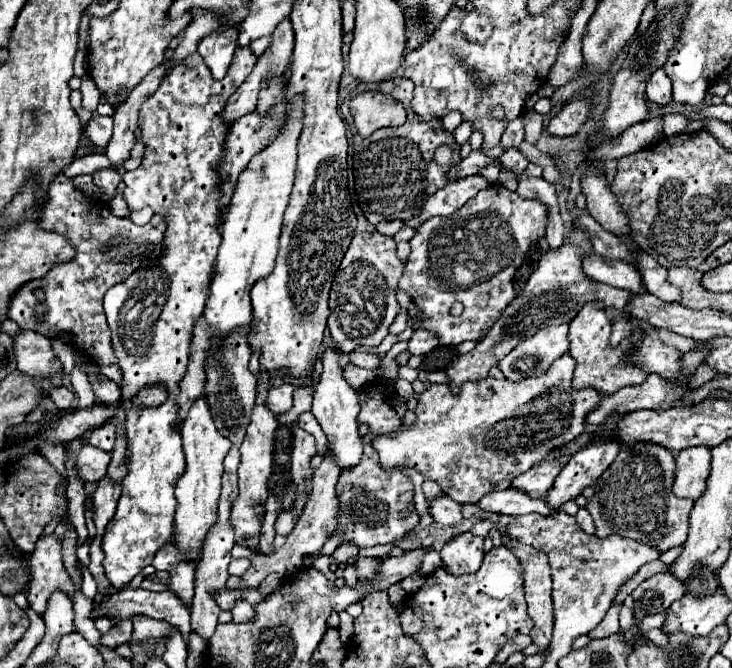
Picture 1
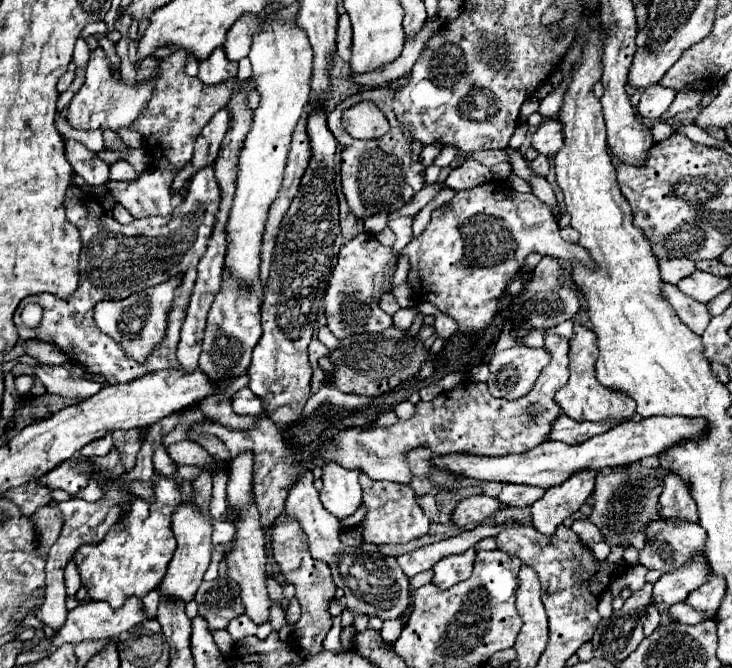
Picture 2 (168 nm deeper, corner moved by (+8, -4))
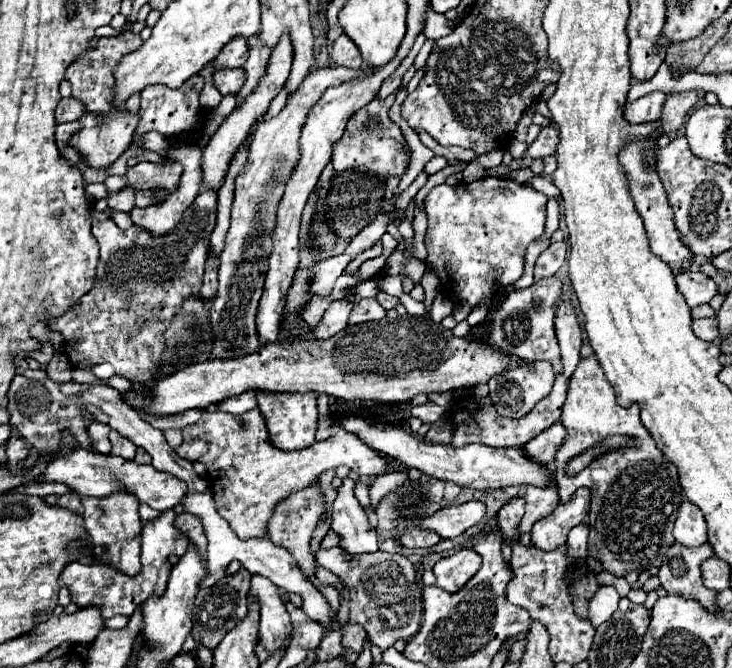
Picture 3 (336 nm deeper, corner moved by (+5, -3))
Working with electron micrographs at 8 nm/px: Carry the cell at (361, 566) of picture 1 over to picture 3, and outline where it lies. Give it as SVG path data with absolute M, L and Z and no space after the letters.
M339 547L319 549L317 563L327 567L331 573L349 587L351 593L351 621L367 629L369 639L381 651L387 651L395 645L397 639L407 641L421 627L423 599L421 589L417 587L413 563L399 553L369 553L369 555L349 555Z

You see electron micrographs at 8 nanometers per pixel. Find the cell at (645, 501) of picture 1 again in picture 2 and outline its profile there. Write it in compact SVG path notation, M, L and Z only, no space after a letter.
M664 516L650 520L644 528L648 544L640 550L640 564L648 570L670 572L698 550L704 550L706 532L696 522L674 522Z

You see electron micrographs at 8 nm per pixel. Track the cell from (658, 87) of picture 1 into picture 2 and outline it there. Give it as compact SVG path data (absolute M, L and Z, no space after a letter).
M652 84L642 92L638 112L648 120L658 120L676 98L676 92L672 88L664 88L662 84Z

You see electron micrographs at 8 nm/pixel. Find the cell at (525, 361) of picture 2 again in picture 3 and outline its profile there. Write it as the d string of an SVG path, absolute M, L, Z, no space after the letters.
M533 361L525 367L509 369L499 379L491 379L491 403L497 415L521 419L527 415L543 397L551 393L555 373L551 363Z

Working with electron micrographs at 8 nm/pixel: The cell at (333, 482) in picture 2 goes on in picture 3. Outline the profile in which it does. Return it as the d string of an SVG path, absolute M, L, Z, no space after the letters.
M343 479L339 495L333 503L333 525L331 529L341 537L339 547L349 555L379 551L375 529L369 525L365 509L355 497L355 479Z

